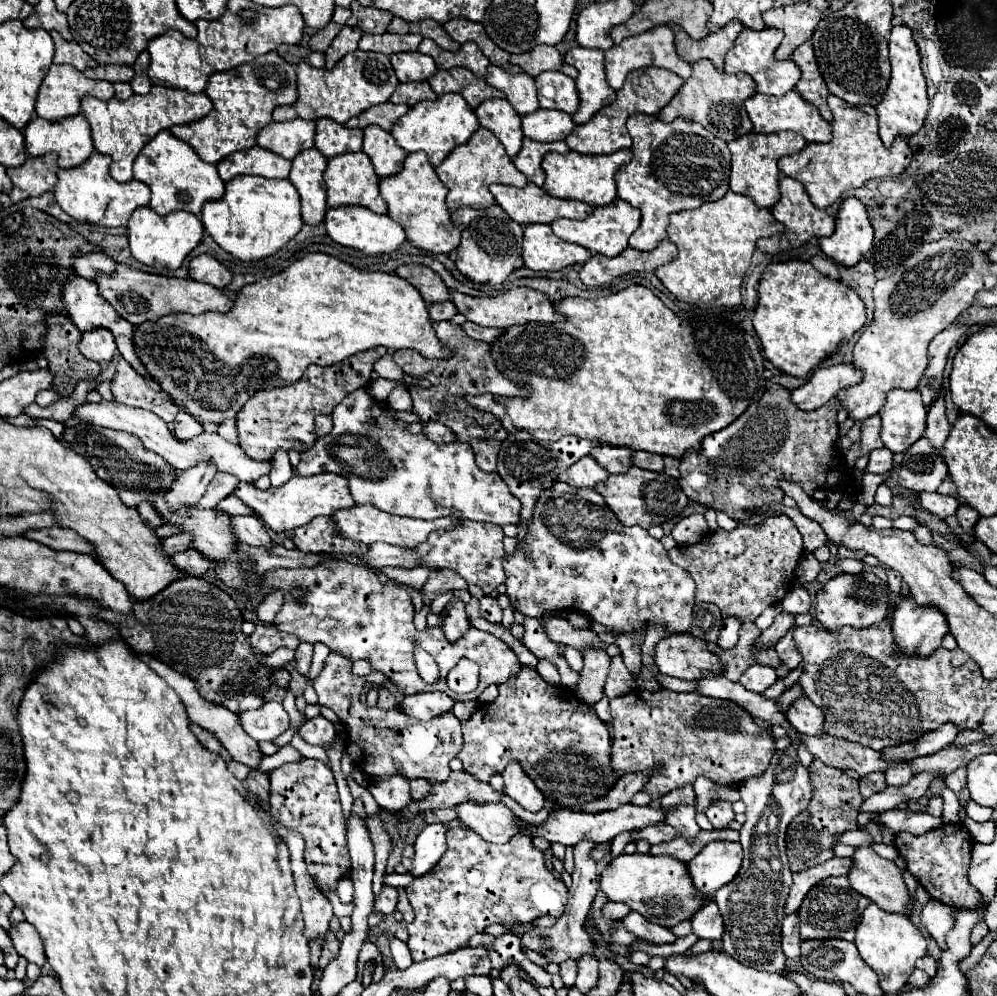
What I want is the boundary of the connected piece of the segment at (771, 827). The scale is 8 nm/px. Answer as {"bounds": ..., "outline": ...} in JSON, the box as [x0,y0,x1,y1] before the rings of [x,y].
{"bounds":[715,751,811,973],"outline":[[[777,751],[765,773],[743,781],[739,793],[747,805],[747,821],[741,827],[739,839],[743,845],[743,867],[731,883],[715,893],[715,903],[725,921],[721,943],[723,951],[739,963],[751,965],[759,971],[779,973],[785,967],[785,955],[779,943],[781,921],[785,917],[783,905],[793,881],[785,851],[785,831],[793,817],[799,815],[811,799],[809,771],[799,767],[793,751]]]}

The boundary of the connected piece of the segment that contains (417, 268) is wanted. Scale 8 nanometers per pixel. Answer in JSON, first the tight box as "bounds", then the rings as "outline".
{"bounds":[395,265,451,303],"outline":[[[399,265],[395,269],[395,273],[403,279],[407,279],[423,295],[425,303],[451,301],[447,285],[429,267],[425,267],[425,265]]]}

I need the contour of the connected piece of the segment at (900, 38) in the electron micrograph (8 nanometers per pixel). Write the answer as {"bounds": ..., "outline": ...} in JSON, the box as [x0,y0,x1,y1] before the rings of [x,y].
{"bounds":[877,25,929,147],"outline":[[[901,25],[901,27],[891,29],[889,59],[891,59],[891,69],[893,69],[891,79],[889,79],[889,89],[883,97],[883,101],[877,105],[879,135],[887,147],[891,147],[895,137],[911,137],[911,135],[919,133],[919,129],[923,127],[927,109],[929,109],[925,77],[921,73],[921,57],[919,57],[919,49],[911,37],[909,27]]]}

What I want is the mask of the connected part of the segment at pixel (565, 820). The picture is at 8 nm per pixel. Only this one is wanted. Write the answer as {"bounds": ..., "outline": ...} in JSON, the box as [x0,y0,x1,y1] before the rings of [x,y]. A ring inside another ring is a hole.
{"bounds":[529,803,663,845],"outline":[[[627,803],[627,805],[617,807],[613,811],[603,811],[603,813],[595,813],[595,815],[575,813],[575,811],[567,811],[567,809],[561,809],[561,811],[555,811],[555,813],[551,811],[545,825],[541,825],[541,827],[529,825],[529,831],[533,835],[545,837],[551,843],[563,843],[563,845],[575,845],[575,843],[579,843],[583,839],[595,839],[597,843],[607,843],[607,841],[615,839],[619,833],[623,833],[623,831],[641,829],[641,827],[647,827],[647,825],[655,825],[659,821],[663,821],[663,809],[637,807],[637,805]]]}

